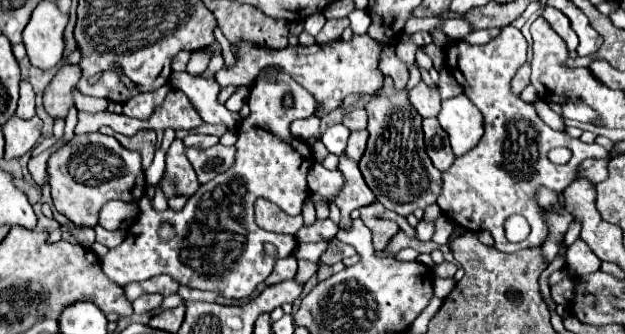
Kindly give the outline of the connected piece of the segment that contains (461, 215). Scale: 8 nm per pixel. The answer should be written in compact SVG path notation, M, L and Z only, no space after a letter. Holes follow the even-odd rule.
M519 29L505 33L503 41L487 45L453 43L447 47L447 65L459 75L463 93L485 117L485 135L473 149L443 171L443 189L437 197L441 211L457 225L469 231L489 231L495 239L495 247L501 253L517 253L521 249L541 247L549 237L549 225L543 217L543 207L537 203L537 191L541 187L563 191L577 177L577 167L587 157L605 157L605 151L597 143L581 143L563 131L555 131L543 123L531 103L521 101L511 93L511 79L519 67L527 61L527 41ZM553 147L569 147L573 157L565 165L549 161L547 153ZM511 215L523 215L531 225L531 233L521 243L511 243L505 237L505 221Z

